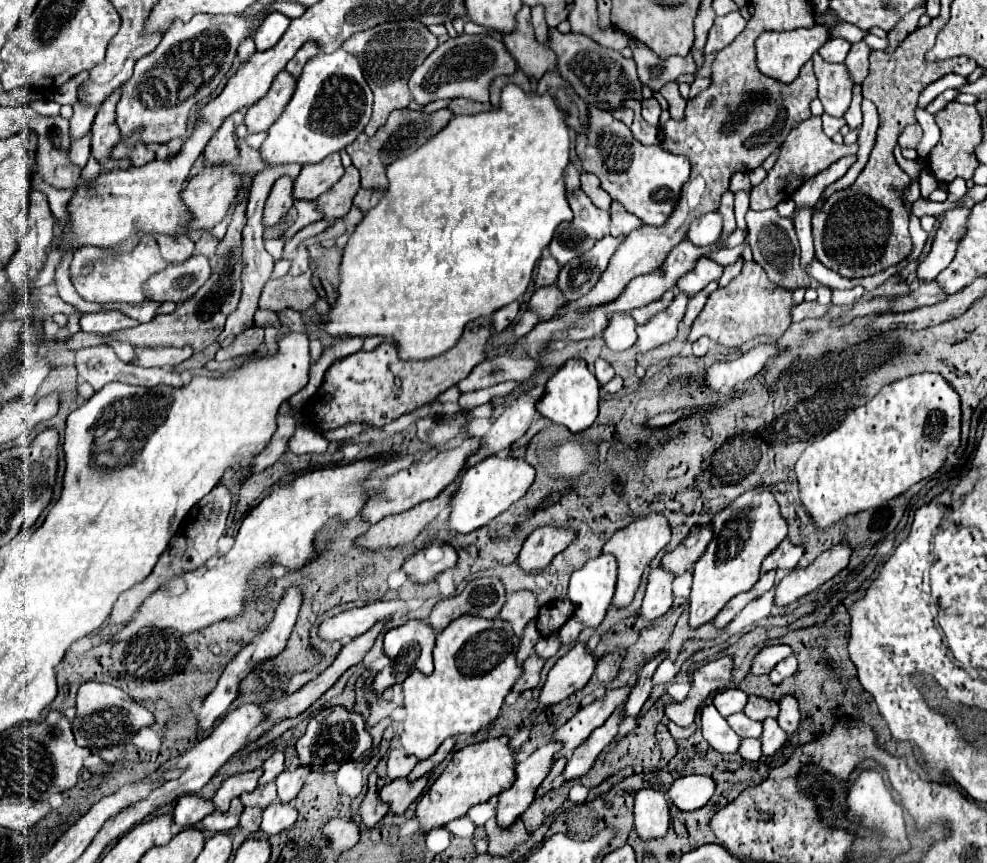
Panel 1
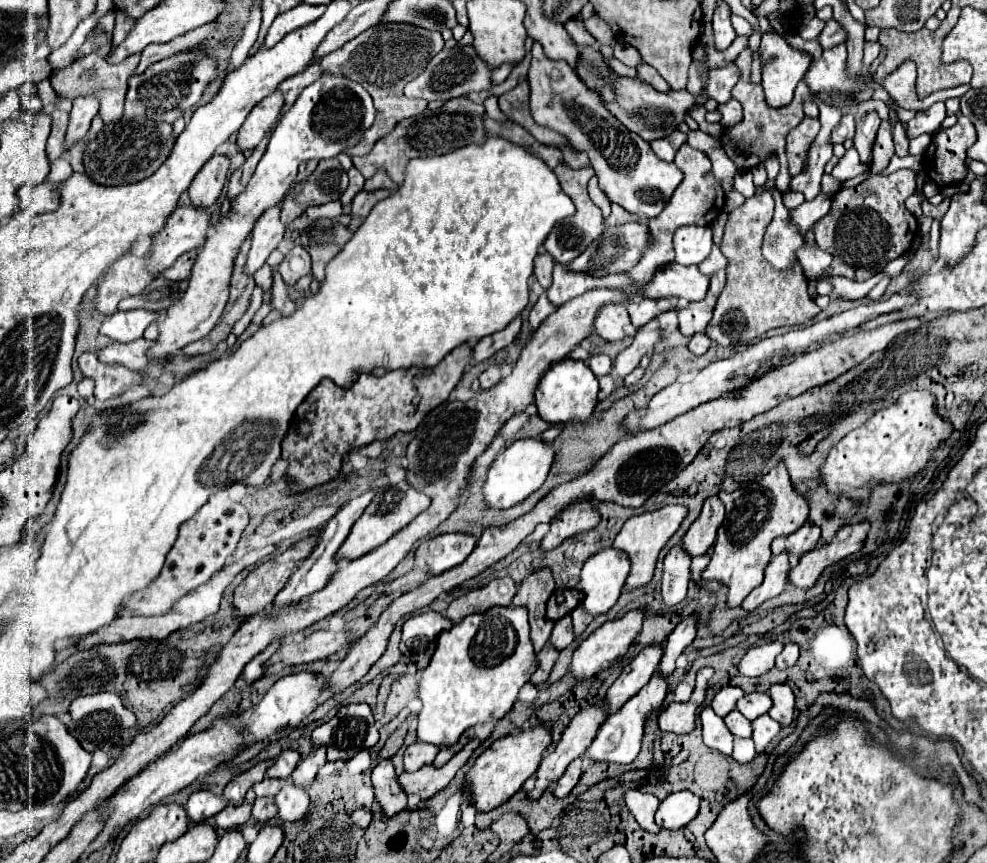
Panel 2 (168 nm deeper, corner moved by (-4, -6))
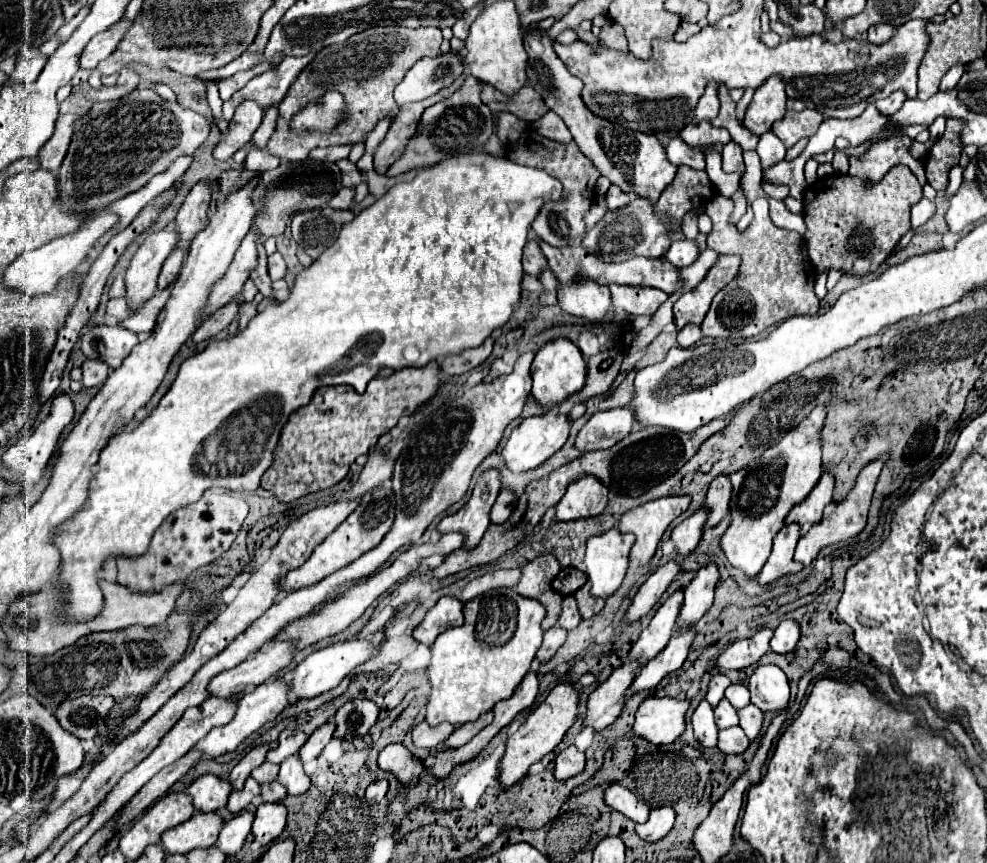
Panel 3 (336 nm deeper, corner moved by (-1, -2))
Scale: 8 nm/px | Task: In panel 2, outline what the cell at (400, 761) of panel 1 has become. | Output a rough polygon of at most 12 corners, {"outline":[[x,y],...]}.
{"outline":[[415,742],[405,750],[405,770],[435,760],[439,746]]}

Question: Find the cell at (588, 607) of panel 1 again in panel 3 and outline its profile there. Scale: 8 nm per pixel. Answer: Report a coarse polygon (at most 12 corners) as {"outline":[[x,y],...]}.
{"outline":[[634,536],[588,540],[582,570],[594,598],[620,588]]}

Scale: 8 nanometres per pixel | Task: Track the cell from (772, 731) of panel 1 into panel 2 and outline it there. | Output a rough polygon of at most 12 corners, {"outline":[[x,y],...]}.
{"outline":[[769,714],[751,722],[755,750],[765,746],[779,734],[779,722]]}

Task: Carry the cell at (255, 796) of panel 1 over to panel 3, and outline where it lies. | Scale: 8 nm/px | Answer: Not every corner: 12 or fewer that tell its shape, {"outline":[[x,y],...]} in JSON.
{"outline":[[270,762],[252,770],[258,784],[272,782],[278,776],[278,766]]}

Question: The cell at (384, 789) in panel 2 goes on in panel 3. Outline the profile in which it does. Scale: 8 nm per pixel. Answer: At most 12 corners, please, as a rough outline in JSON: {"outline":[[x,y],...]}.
{"outline":[[402,744],[386,746],[378,768],[406,788],[418,784],[422,762]]}

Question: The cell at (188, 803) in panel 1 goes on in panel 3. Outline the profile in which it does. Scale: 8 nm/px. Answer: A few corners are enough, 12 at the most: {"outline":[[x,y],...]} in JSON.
{"outline":[[212,774],[188,788],[200,812],[224,808],[230,782]]}

